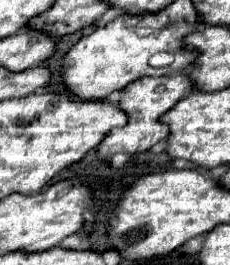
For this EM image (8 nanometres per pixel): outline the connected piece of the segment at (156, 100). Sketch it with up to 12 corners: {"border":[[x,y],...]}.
{"border":[[186,74],[140,78],[118,108],[98,158],[140,154],[168,136],[160,116],[192,90]]}

